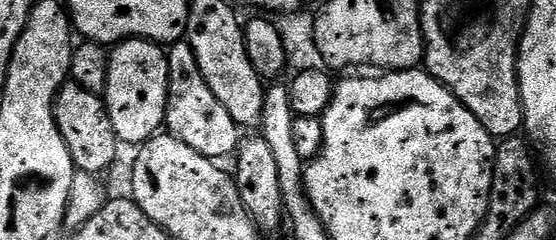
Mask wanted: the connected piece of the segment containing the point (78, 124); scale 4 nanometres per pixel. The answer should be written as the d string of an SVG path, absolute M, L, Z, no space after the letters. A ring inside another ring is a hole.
M74 83L64 85L55 100L55 118L61 139L65 139L65 147L69 147L69 155L78 172L103 175L118 159L121 142L117 131L113 131L113 119L109 119L106 100L100 94L85 91L85 87Z

